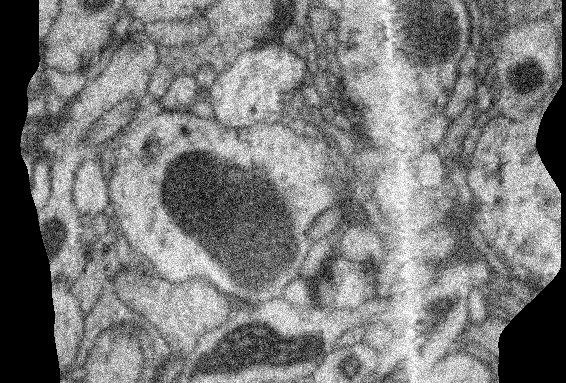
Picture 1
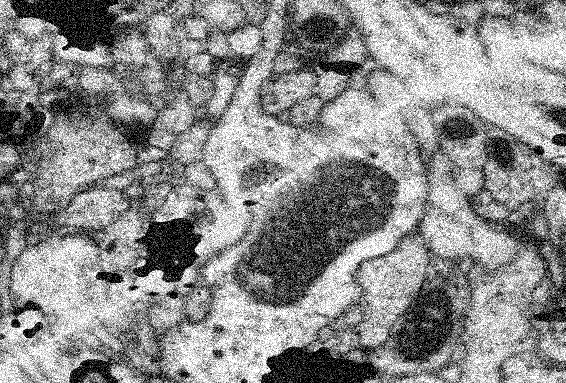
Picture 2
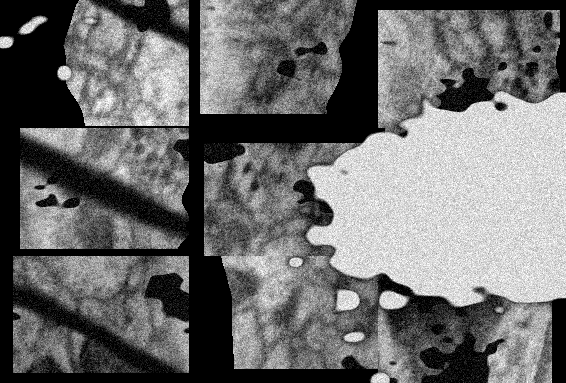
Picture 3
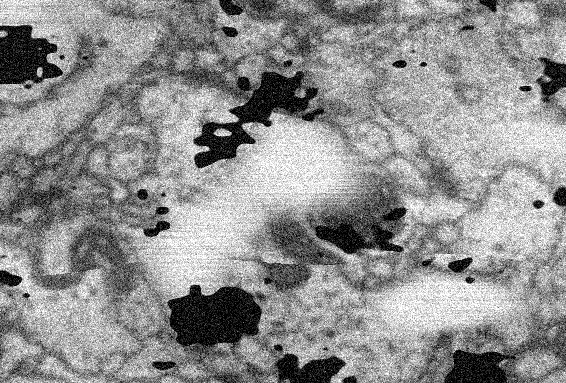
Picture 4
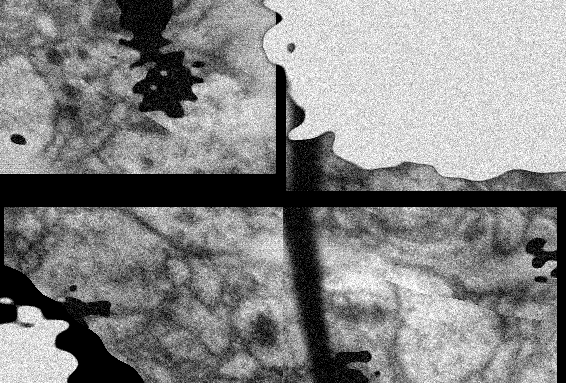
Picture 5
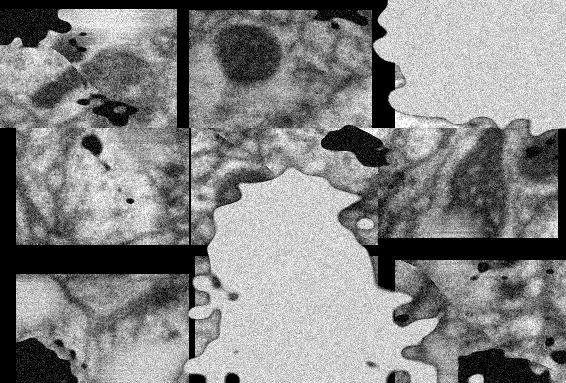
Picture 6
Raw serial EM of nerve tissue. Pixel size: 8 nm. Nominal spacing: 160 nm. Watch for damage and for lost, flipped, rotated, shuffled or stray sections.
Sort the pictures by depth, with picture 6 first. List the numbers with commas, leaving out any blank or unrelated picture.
6, 5, 4, 3, 2, 1

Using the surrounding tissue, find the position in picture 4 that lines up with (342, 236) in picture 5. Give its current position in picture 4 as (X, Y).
(424, 243)

